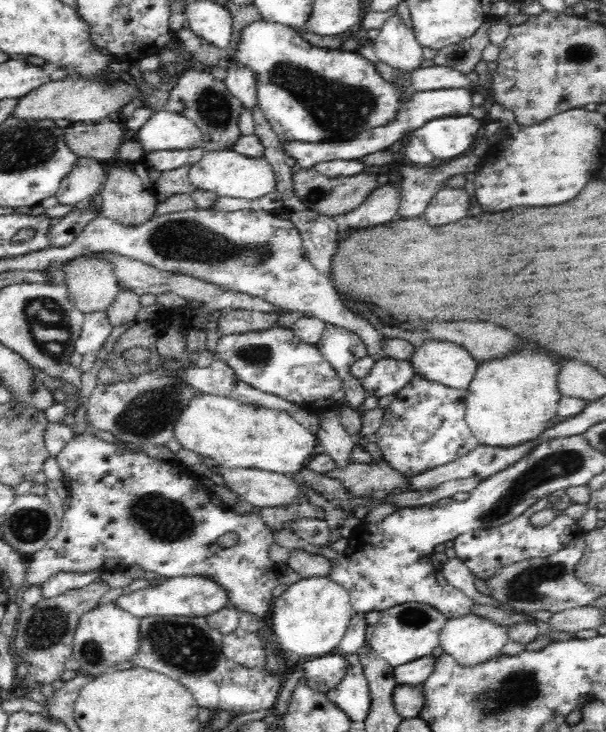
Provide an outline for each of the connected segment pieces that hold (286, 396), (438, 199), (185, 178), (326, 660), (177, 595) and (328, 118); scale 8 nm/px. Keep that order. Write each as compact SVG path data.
M276 327L221 335L214 353L218 360L231 366L241 381L315 413L333 409L345 399L338 371L322 356L317 345L306 344L291 329Z
M444 187L438 190L438 194L430 199L427 206L428 208L423 210L424 220L432 228L440 228L468 216L470 198L464 189Z
M180 166L176 170L166 170L155 175L152 191L154 192L158 202L164 202L170 197L179 195L192 195L195 192L189 178L189 168Z
M341 652L303 659L301 665L307 685L314 690L326 693L346 674L350 660Z
M186 575L165 579L158 586L149 585L136 592L119 591L110 596L110 600L139 619L146 615L207 617L231 606L229 592L214 581L214 578L207 578L206 575Z
M264 18L256 20L247 26L244 26L240 34L240 42L236 46L235 55L230 58L239 66L244 66L246 69L252 71L256 76L256 90L257 90L257 104L260 111L264 114L267 121L270 122L274 132L283 141L298 141L298 142L340 142L340 140L350 140L356 134L360 134L362 130L373 129L376 127L386 126L386 123L394 120L396 112L399 107L399 94L396 93L396 88L388 80L384 80L378 74L376 67L368 62L364 56L361 56L356 51L353 52L340 52L340 50L326 50L309 44L302 34L298 33L298 28L293 26L281 25L275 22L268 22Z

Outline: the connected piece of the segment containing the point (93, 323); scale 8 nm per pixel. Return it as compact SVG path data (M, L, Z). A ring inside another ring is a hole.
M107 311L84 314L84 324L75 342L75 350L81 355L95 353L102 348L113 327L108 321Z

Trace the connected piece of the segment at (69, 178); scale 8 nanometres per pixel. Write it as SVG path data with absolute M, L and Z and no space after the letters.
M79 157L74 168L62 180L62 185L55 196L59 204L64 206L78 205L78 202L95 197L106 182L106 170L102 162L93 158Z

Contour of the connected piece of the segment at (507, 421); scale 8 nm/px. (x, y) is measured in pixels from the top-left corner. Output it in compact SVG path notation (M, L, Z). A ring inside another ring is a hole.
M530 344L501 357L480 360L466 389L465 419L479 444L486 446L516 446L542 434L556 416L562 398L558 391L556 358Z

